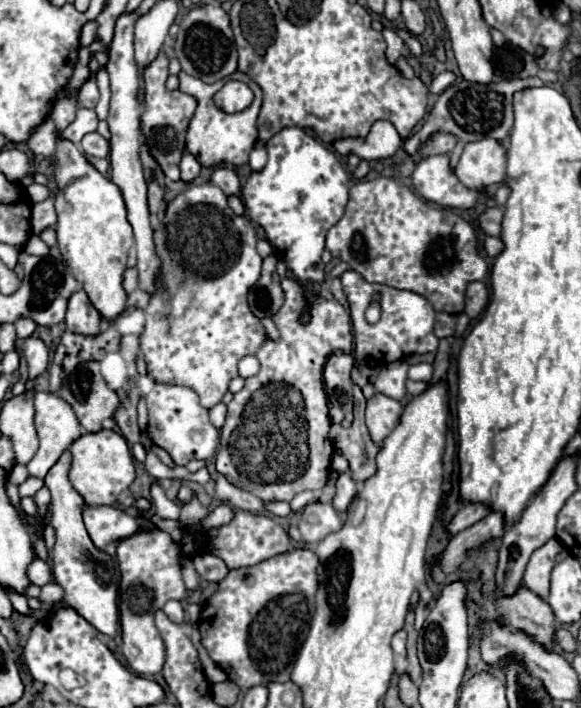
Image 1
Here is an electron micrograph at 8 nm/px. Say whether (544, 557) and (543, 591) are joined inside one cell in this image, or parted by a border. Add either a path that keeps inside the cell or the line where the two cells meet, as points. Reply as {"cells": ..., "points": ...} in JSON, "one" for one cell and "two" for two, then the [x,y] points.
{"cells":"one","points":[[535,572]]}

